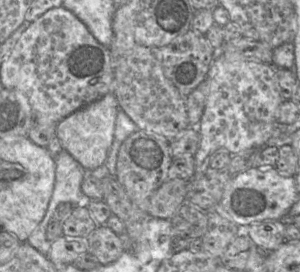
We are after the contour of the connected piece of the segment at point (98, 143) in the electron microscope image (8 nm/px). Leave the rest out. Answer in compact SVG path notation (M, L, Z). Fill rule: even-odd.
M113 92L71 113L56 124L56 137L67 151L86 171L102 166L114 139L119 104Z

